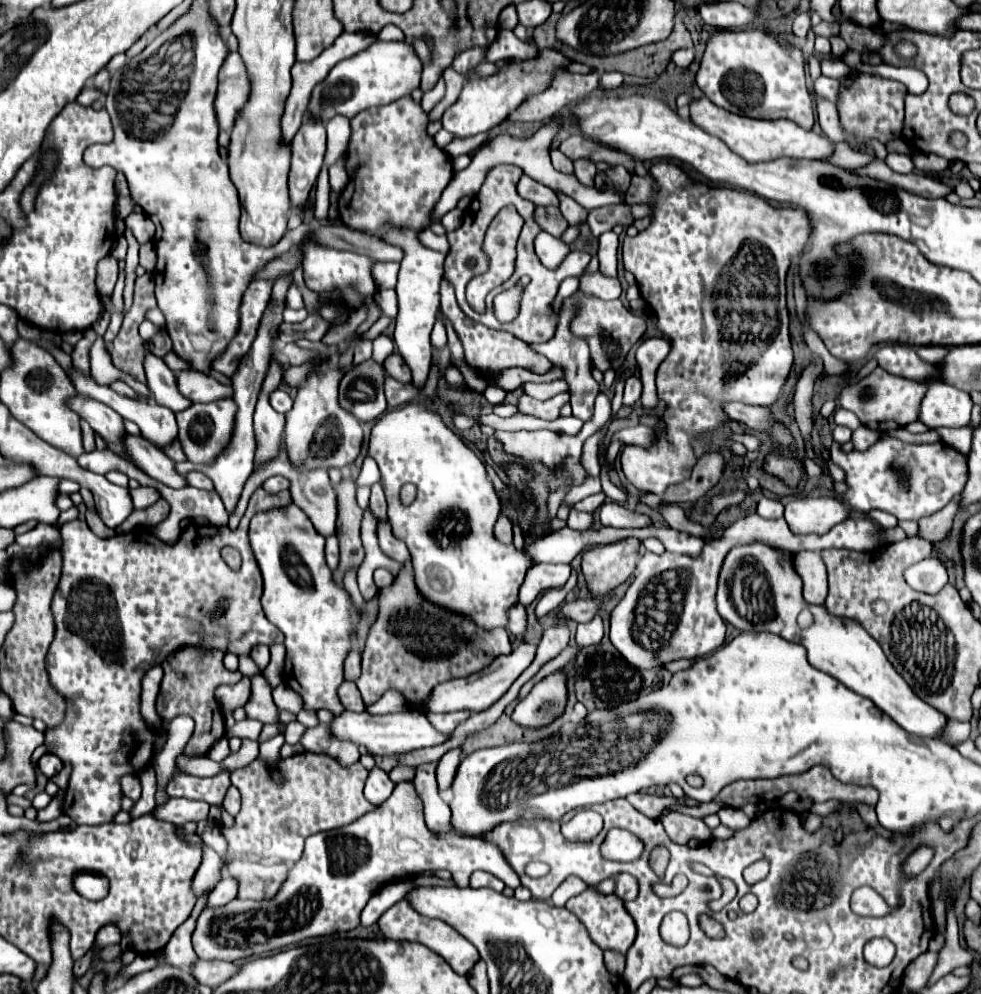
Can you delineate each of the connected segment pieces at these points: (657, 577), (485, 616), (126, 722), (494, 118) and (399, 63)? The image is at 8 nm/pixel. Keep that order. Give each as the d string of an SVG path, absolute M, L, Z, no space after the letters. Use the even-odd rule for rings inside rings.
M757 513L735 521L723 535L711 537L699 557L675 555L675 553L645 553L635 569L635 579L629 585L625 597L617 603L611 613L611 643L617 651L637 669L655 669L665 663L679 659L697 659L713 653L725 641L725 621L715 609L717 579L725 555L731 547L745 543L765 543L777 549L787 549L791 553L799 551L821 551L829 547L853 549L853 551L873 551L875 547L903 541L907 535L897 525L895 529L881 529L871 519L847 519L835 525L825 535L797 535L789 531L785 519L763 519Z
M413 401L385 413L371 431L369 453L381 471L379 483L387 497L391 527L395 535L405 541L411 553L419 591L433 599L433 603L443 603L443 607L451 607L451 611L471 615L471 619L481 627L507 625L507 607L517 603L519 587L531 567L539 563L571 563L585 549L609 545L637 535L639 531L615 527L575 531L571 527L563 527L551 535L525 541L523 549L517 549L513 543L499 541L493 527L497 523L501 503L483 461L423 401ZM405 483L413 483L417 487L417 497L411 505L403 505L399 499L399 489ZM451 509L459 509L467 515L467 527L455 545L443 545L437 543L433 531L437 527L437 519Z
M259 487L251 499L249 499L249 507L239 523L237 529L231 529L229 525L195 525L191 523L189 527L185 527L177 539L175 545L167 545L161 539L157 539L155 535L147 533L147 531L131 531L127 535L115 535L109 539L101 539L97 537L85 521L75 519L69 521L61 527L61 539L63 539L63 575L57 587L57 593L53 597L53 617L55 617L55 639L49 647L47 653L47 673L49 673L49 683L53 685L53 689L65 699L67 709L65 709L65 717L59 725L55 727L47 727L45 731L45 747L49 747L49 753L55 753L63 763L71 765L71 777L69 777L69 787L67 787L67 795L65 795L65 813L77 823L77 825L99 825L99 823L107 823L113 819L113 815L121 809L121 787L119 787L119 779L127 773L131 775L139 775L145 765L151 761L153 755L153 743L155 743L155 735L153 731L147 729L147 725L141 719L139 713L139 679L143 679L143 675L147 673L147 669L161 665L173 651L183 649L183 647L199 647L199 649L217 649L223 653L235 653L235 655L251 655L251 649L259 643L283 643L283 633L269 623L269 619L263 613L261 607L261 593L263 593L263 581L261 581L261 573L259 567L255 563L255 557L251 555L251 547L247 543L247 527L251 521L251 515L255 515L255 511L265 511L271 507L283 507L291 503L291 495L289 491L279 491L279 493L267 493L263 487ZM223 547L235 547L241 557L243 557L243 565L239 571L231 571L227 567L227 563L221 559L221 549Z
M551 49L541 51L541 57L537 61L523 61L523 63L511 63L505 71L491 75L487 79L473 79L469 81L459 99L445 109L441 117L441 125L445 131L449 131L453 137L471 137L483 131L489 131L503 123L527 97L547 89L551 77L561 71L567 65L567 59Z
M375 41L367 49L337 63L331 69L331 73L321 83L315 85L307 105L307 117L311 117L311 121L321 119L323 125L335 115L345 115L353 119L359 111L389 105L409 95L419 85L419 75L421 75L421 61L415 55L415 51L407 47L407 43Z

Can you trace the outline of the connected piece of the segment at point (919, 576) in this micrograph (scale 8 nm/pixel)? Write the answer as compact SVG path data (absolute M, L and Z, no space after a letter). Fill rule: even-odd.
M923 559L911 567L905 569L905 581L921 593L939 593L947 583L949 575L941 561L937 559Z

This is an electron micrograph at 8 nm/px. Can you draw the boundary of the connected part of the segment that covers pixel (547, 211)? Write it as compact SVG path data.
M537 205L533 217L535 217L535 223L537 223L543 231L551 233L553 237L561 237L561 233L569 227L567 221L565 221L565 217L561 215L559 207L555 207L555 205L547 205L547 207Z

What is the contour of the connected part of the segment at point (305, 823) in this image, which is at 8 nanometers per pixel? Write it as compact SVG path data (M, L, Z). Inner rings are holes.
M307 751L275 763L255 759L243 771L233 771L231 783L241 793L241 811L235 815L233 827L219 825L227 839L227 863L249 853L279 863L297 863L307 835L339 829L375 809L363 797L363 779L365 767L359 761L341 765L331 755ZM273 771L281 773L281 781L273 779Z

